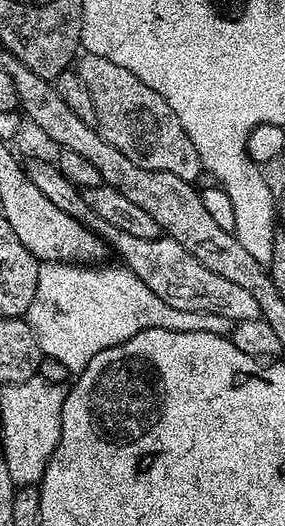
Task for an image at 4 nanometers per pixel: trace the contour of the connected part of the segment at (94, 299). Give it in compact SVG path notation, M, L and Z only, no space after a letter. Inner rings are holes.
M63 262L41 263L38 274L38 290L34 290L34 302L30 302L26 319L38 338L38 346L44 356L58 358L69 373L79 374L103 348L118 346L134 334L142 330L157 328L158 330L178 330L179 332L205 332L228 336L234 322L230 318L222 318L222 314L206 314L202 310L174 310L174 306L162 302L146 282L137 279L135 274L123 266L117 268L100 268L104 266L81 266Z

